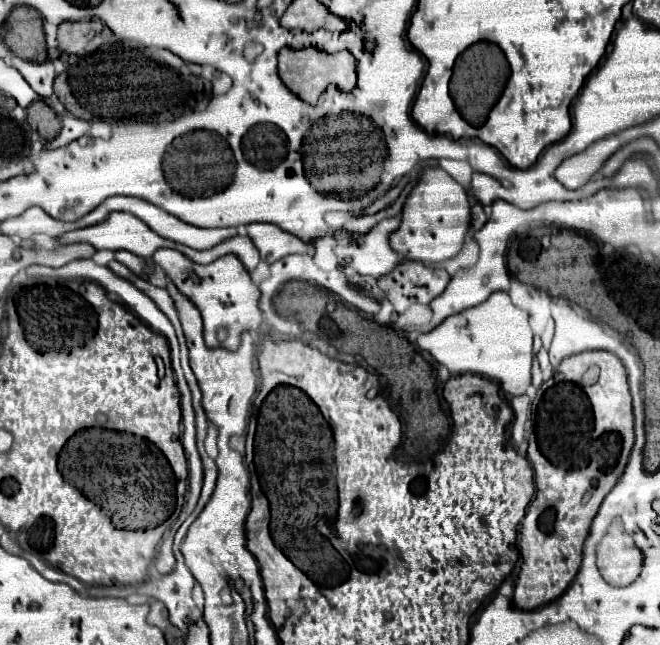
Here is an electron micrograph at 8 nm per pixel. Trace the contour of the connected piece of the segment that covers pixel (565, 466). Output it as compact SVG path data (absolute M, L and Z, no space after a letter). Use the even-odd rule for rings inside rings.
M587 350L581 354L573 354L565 358L557 366L555 376L541 386L541 402L537 406L535 428L533 428L533 436L529 438L529 450L527 450L527 460L533 468L535 496L529 502L527 512L519 524L519 548L523 554L523 564L513 594L515 606L533 610L537 606L549 604L555 598L559 598L563 590L567 590L567 586L573 582L581 566L583 544L585 538L589 536L591 522L603 498L623 476L623 470L629 462L629 454L635 444L633 422L635 418L633 418L627 370L623 368L623 362L613 352ZM593 364L601 368L599 378L595 384L583 386L579 380Z

